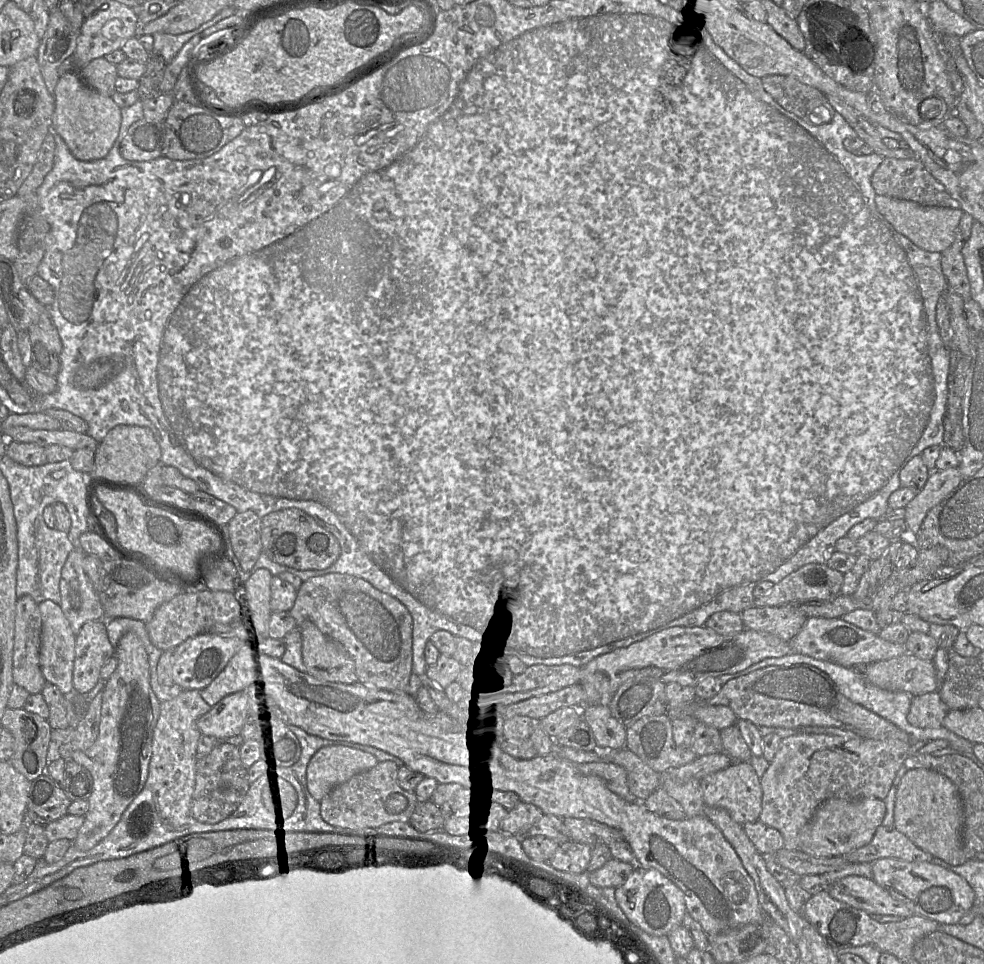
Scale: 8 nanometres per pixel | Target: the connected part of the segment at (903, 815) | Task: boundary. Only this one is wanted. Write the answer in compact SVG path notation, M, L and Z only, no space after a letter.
M926 768L909 770L896 792L894 827L915 845L948 864L958 866L967 861L963 850L964 811L956 785L945 775Z

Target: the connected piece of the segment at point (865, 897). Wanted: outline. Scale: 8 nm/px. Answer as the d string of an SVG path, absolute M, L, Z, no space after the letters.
M847 876L830 884L827 890L834 899L870 915L896 915L902 918L914 915L907 904L893 898L887 889L871 878Z

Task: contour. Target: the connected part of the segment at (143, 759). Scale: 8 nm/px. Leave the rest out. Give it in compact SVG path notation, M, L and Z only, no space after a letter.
M131 632L124 634L114 656L118 665L103 690L98 737L90 748L71 755L71 759L88 769L93 778L85 820L73 841L81 851L92 849L104 839L143 790L148 778L154 729L160 714L161 702L151 688L148 654L140 639Z

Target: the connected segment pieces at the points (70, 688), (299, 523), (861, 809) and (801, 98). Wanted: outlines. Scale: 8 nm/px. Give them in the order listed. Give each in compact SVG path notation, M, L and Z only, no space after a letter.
M45 600L39 604L39 610L42 618L40 644L42 674L46 682L57 686L65 696L70 696L74 692L73 669L76 635L72 632L70 624L59 605L51 600Z
M285 509L264 516L262 540L262 552L281 564L301 570L328 568L341 553L337 538L314 517L298 509Z
M830 798L815 811L799 834L799 849L814 857L843 856L867 845L882 825L886 814L884 800L864 798L857 801Z
M786 75L760 79L763 89L785 114L781 116L789 122L824 125L832 120L836 111L818 89Z

